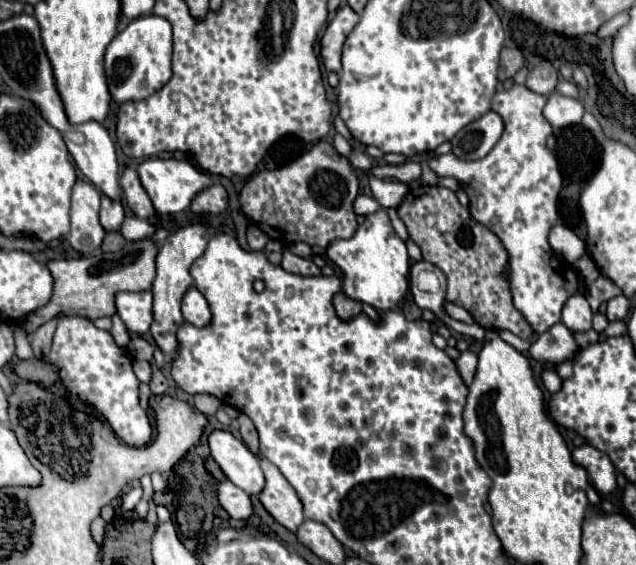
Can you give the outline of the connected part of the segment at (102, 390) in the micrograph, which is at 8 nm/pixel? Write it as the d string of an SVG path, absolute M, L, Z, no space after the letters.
M61 317L47 361L59 367L59 377L67 391L93 405L127 445L145 447L151 441L153 427L139 405L139 379L133 373L133 361L125 349L115 345L109 331L93 327L85 317Z

